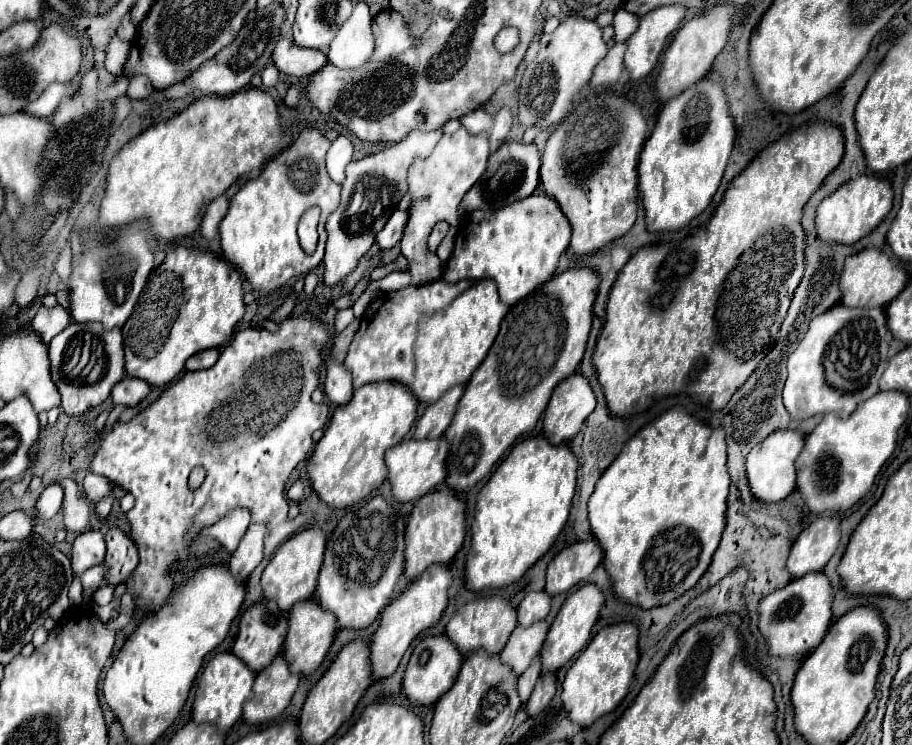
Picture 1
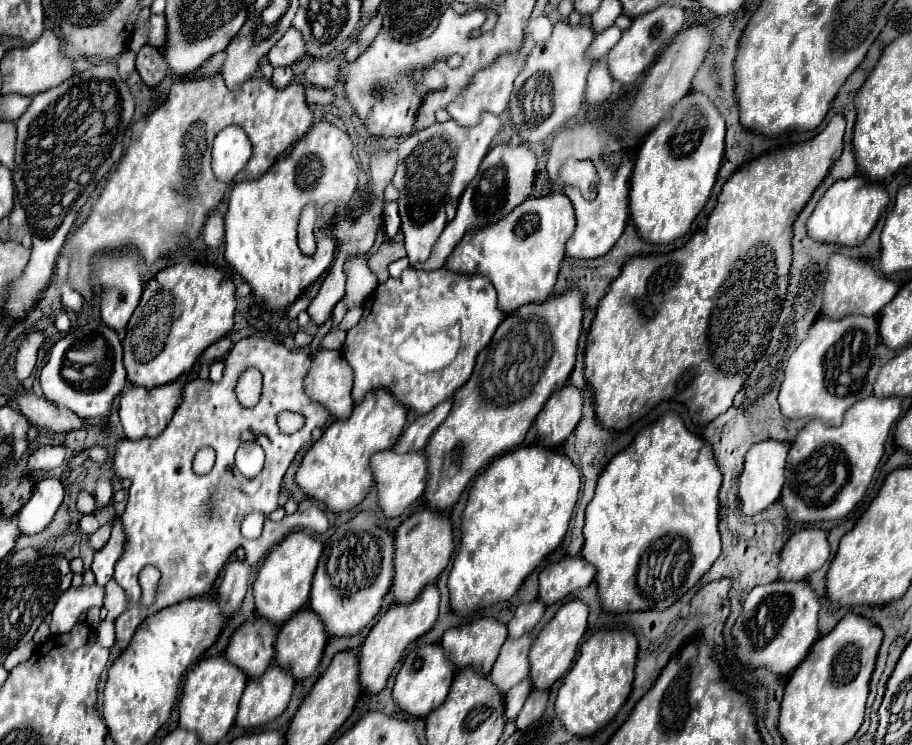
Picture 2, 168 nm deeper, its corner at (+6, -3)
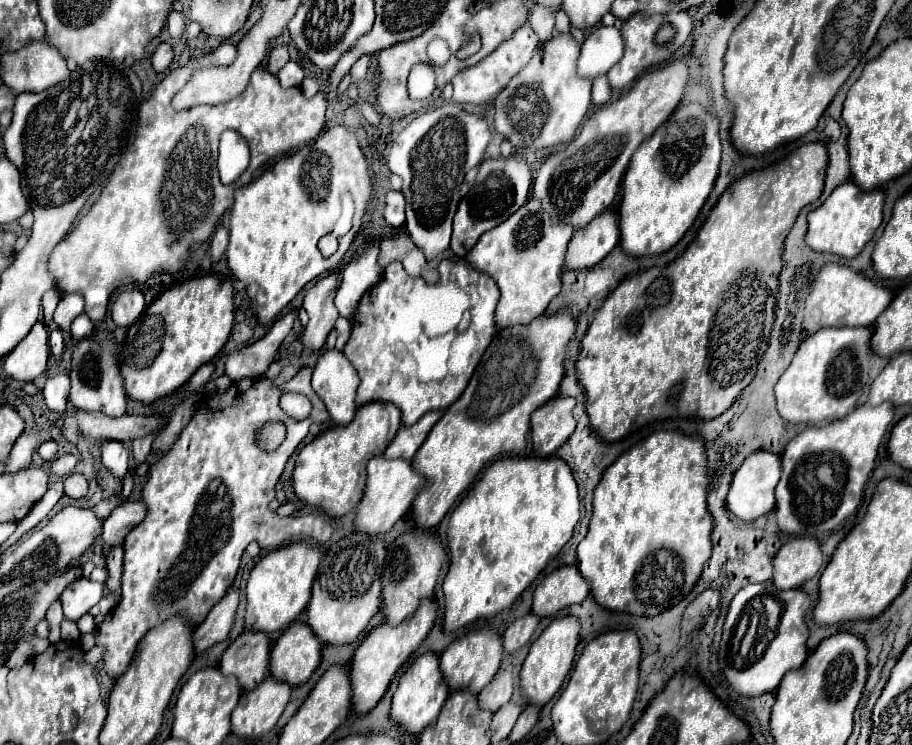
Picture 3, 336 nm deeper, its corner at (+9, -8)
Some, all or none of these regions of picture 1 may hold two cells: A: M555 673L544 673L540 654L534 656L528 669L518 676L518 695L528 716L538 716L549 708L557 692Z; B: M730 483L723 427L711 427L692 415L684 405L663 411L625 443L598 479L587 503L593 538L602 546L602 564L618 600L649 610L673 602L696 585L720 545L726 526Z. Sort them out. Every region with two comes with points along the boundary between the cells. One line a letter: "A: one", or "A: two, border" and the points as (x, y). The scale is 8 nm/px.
A: two, border (543, 672), (537, 678), (529, 697), (523, 704)
B: one

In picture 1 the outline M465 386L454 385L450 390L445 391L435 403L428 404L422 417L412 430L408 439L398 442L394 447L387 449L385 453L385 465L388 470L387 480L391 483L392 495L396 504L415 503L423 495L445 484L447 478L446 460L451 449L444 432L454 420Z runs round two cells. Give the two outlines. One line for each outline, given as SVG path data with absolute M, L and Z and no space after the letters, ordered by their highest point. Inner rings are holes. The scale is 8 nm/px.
M454 385L450 390L445 391L435 403L428 404L422 417L412 430L411 436L416 439L437 439L443 437L458 408L465 386Z
M412 436L398 442L385 453L387 480L391 483L392 495L396 504L415 503L423 495L445 484L447 478L446 460L451 447L445 437L437 439L416 439Z

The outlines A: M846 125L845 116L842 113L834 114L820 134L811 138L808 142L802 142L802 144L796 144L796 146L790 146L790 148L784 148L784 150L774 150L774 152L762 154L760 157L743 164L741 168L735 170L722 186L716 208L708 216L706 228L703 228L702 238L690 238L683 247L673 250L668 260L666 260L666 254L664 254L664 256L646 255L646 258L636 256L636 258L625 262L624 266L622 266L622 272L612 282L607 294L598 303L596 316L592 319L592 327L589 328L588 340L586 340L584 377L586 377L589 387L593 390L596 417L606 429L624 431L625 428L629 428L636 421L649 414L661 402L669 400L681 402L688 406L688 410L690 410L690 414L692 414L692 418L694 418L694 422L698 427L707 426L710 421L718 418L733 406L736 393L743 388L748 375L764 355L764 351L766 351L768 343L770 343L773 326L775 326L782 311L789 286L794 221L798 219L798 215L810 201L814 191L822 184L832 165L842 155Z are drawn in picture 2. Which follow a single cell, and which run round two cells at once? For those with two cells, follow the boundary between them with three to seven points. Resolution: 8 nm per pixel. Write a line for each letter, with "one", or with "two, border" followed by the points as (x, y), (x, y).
A: one

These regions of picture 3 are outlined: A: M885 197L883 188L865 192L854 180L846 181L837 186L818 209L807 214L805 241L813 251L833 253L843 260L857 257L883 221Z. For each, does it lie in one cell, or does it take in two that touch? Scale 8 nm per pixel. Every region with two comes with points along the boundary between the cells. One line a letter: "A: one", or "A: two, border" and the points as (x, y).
A: one

